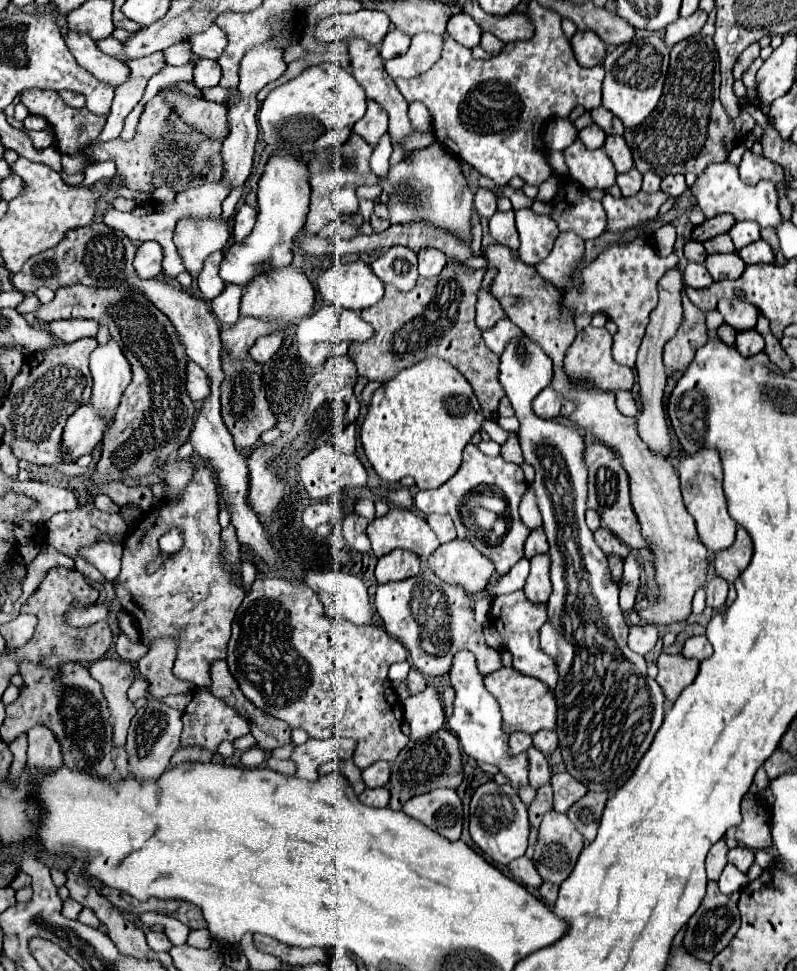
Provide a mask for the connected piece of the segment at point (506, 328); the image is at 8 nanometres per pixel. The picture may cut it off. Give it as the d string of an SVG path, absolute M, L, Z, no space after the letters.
M502 318L494 328L482 332L482 338L484 338L486 346L488 346L494 354L500 356L500 354L504 352L506 342L508 342L510 338L514 338L514 336L520 336L520 334L522 334L522 330L516 328L516 324L510 324L508 318Z

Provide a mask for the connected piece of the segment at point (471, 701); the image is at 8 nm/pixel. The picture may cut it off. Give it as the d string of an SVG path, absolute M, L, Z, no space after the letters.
M464 650L454 656L454 664L450 670L450 682L456 690L456 700L454 700L454 712L448 716L446 722L448 722L450 732L458 736L462 750L478 762L488 762L488 764L498 766L500 772L504 772L510 778L510 784L514 788L526 786L528 784L528 758L526 754L518 754L514 758L508 756L508 736L502 732L500 706L494 700L494 696L490 696L490 692L484 688L482 676L476 670L474 656L470 652Z

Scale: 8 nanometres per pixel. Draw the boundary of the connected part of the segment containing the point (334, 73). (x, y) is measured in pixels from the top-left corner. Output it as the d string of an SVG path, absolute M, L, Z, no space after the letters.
M322 62L274 88L262 102L258 124L264 132L264 140L276 148L286 152L316 152L320 148L342 146L364 112L366 94L354 76L336 62Z

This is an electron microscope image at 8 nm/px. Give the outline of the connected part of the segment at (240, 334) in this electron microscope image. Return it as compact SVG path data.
M240 316L240 320L234 326L224 328L220 332L220 340L222 340L222 348L226 350L230 358L246 358L256 338L272 334L272 332L276 332L276 322L264 324L260 320Z

